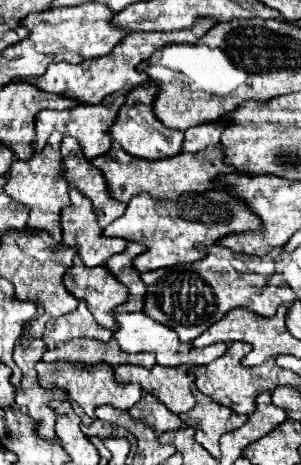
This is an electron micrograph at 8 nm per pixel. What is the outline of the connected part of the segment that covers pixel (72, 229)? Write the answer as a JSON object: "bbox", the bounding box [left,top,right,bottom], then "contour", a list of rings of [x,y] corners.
{"bbox":[62,190,128,266],"contour":[[[70,190],[72,206],[62,212],[62,238],[68,246],[78,246],[78,254],[86,266],[100,266],[116,252],[124,252],[128,246],[126,240],[104,236],[104,228],[96,220],[96,212],[92,212],[92,204],[76,192]]]}

